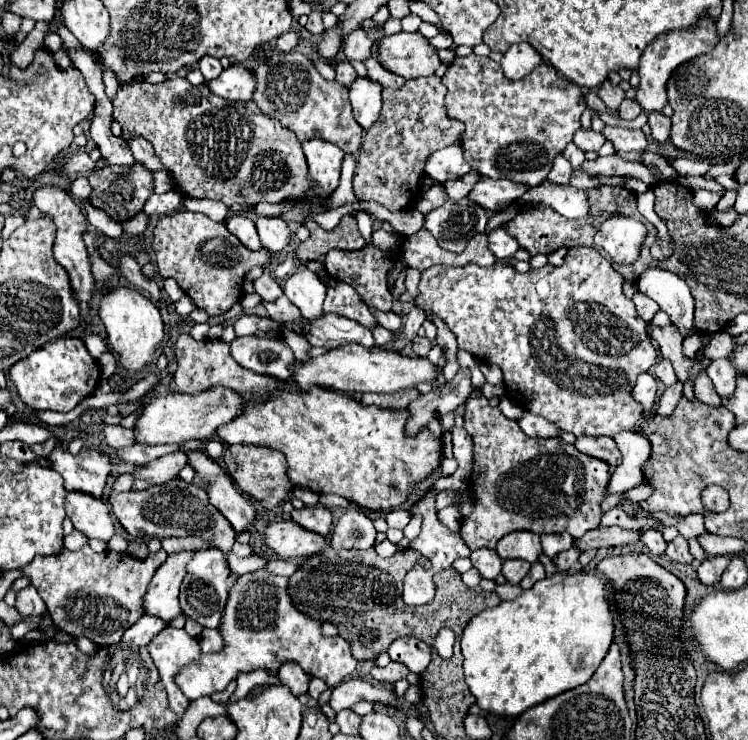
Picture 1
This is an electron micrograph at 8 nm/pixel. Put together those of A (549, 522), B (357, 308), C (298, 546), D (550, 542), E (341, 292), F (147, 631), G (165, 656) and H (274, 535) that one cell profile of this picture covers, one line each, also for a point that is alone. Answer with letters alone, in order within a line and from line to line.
A
B E
C H
D
F
G

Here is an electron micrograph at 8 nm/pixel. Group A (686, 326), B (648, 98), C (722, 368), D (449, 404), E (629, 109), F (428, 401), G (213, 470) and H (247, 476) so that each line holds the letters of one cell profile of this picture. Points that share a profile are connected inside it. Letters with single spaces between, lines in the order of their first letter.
A
B
C
D F
E
G
H

